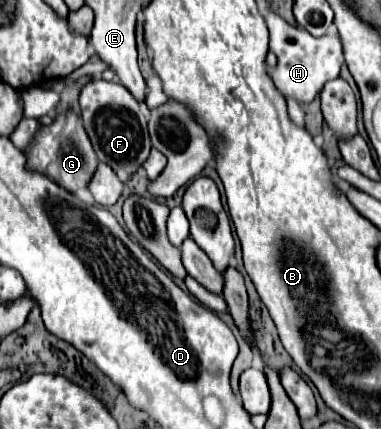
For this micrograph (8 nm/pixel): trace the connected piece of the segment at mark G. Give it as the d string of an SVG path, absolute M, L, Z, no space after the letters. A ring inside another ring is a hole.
M57 114L51 126L41 128L41 132L35 136L33 144L25 150L25 154L29 168L43 172L51 180L65 186L69 192L77 192L79 188L87 186L89 178L97 168L97 156L93 152L89 136L75 114Z

